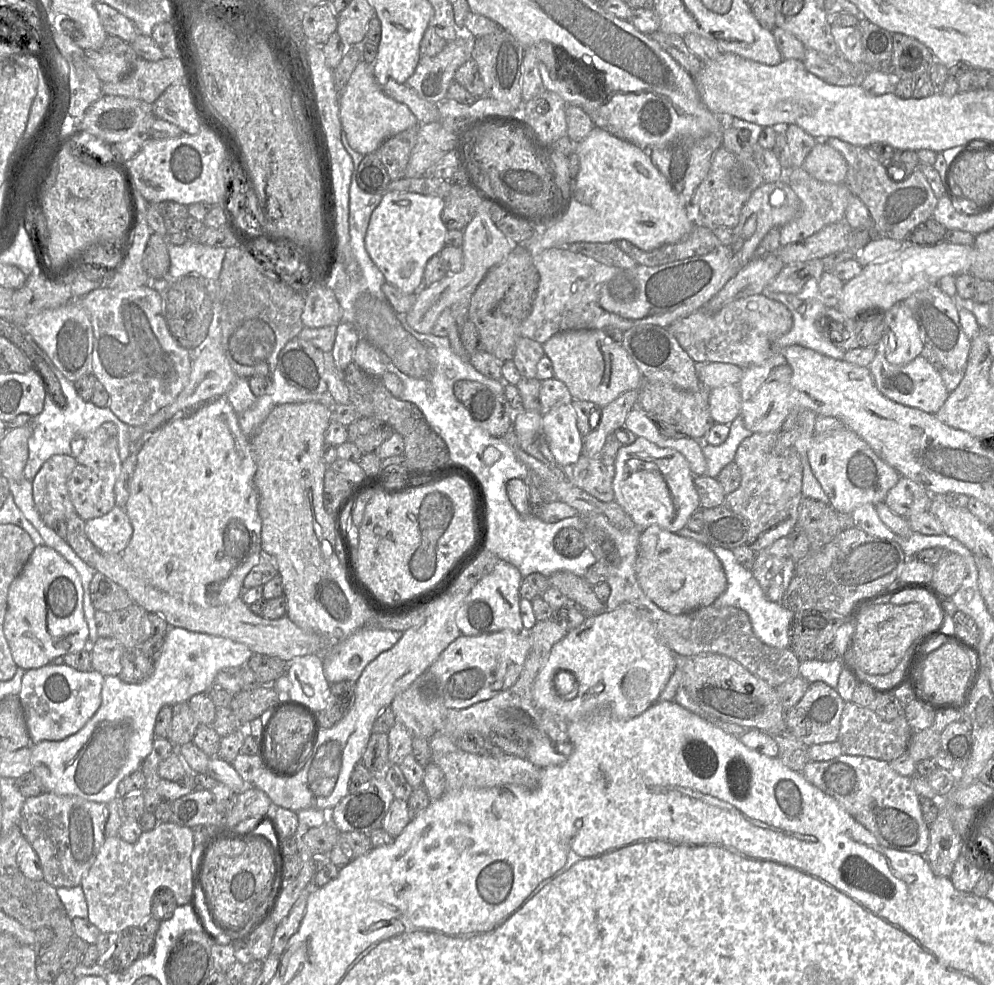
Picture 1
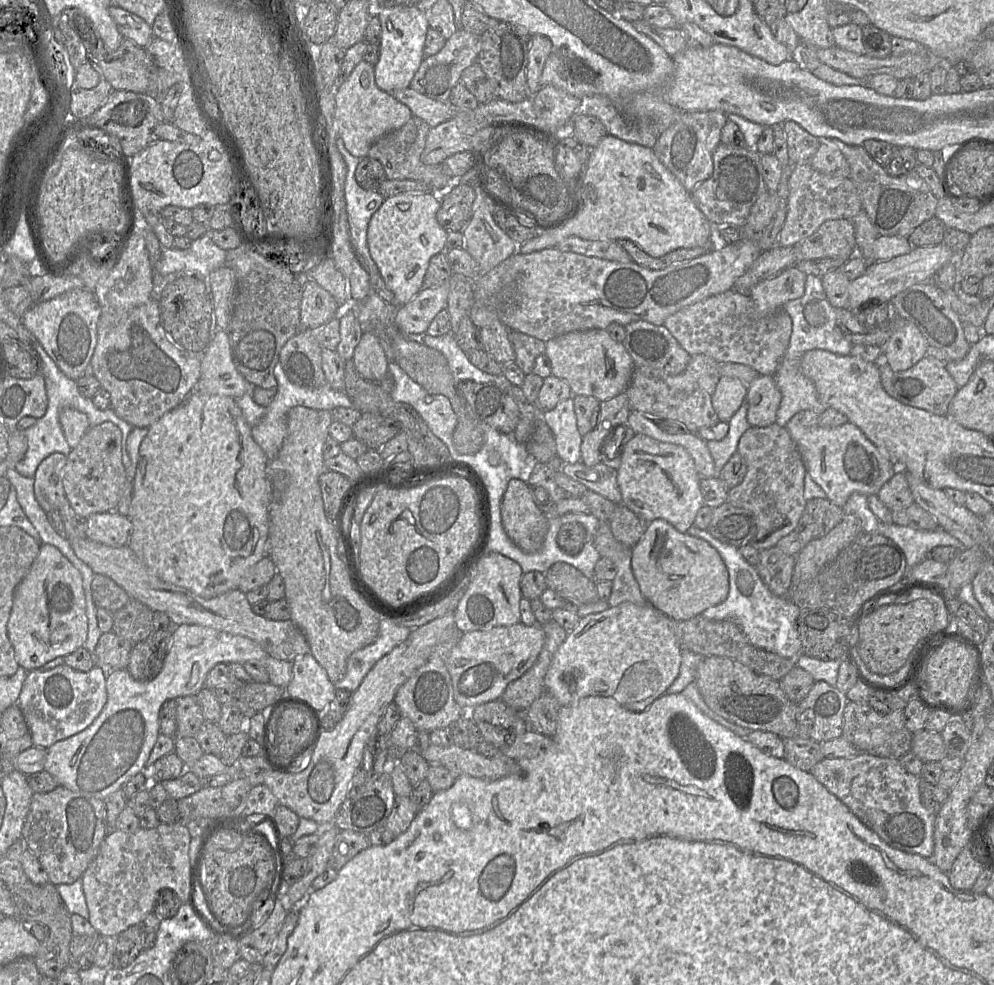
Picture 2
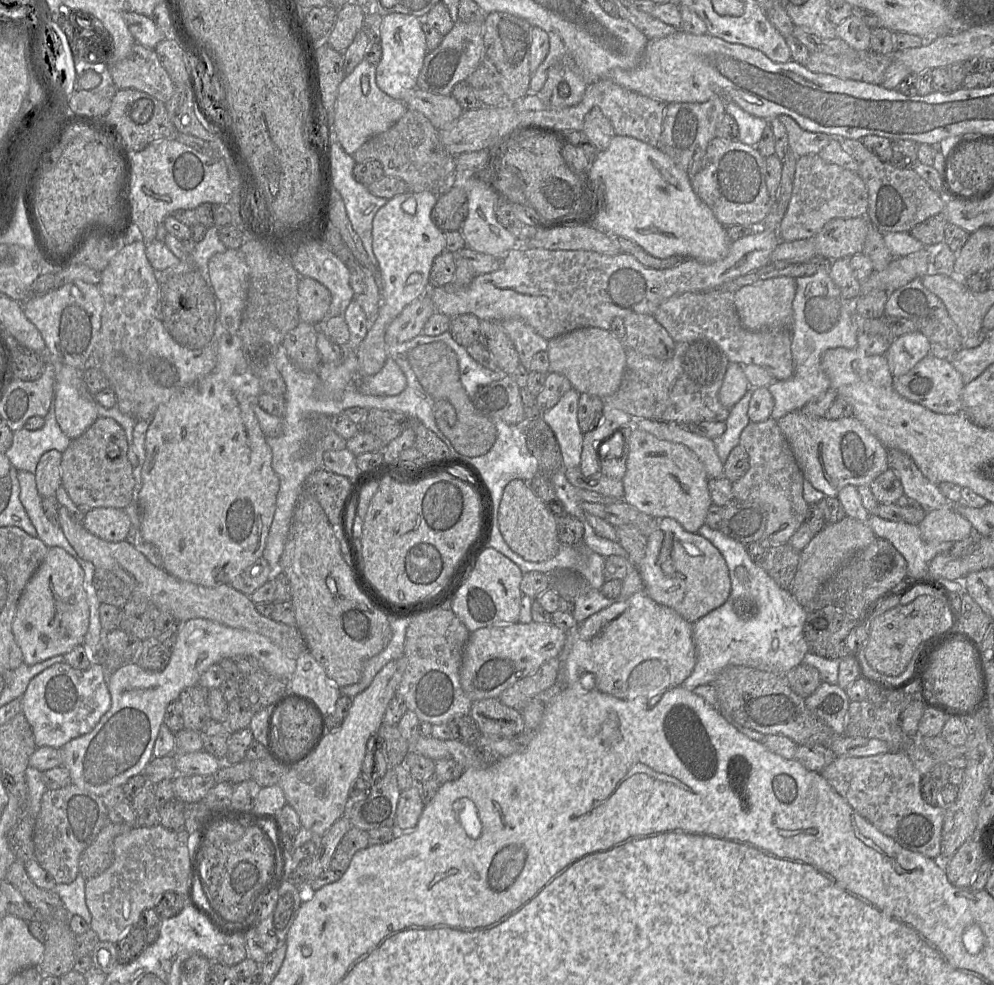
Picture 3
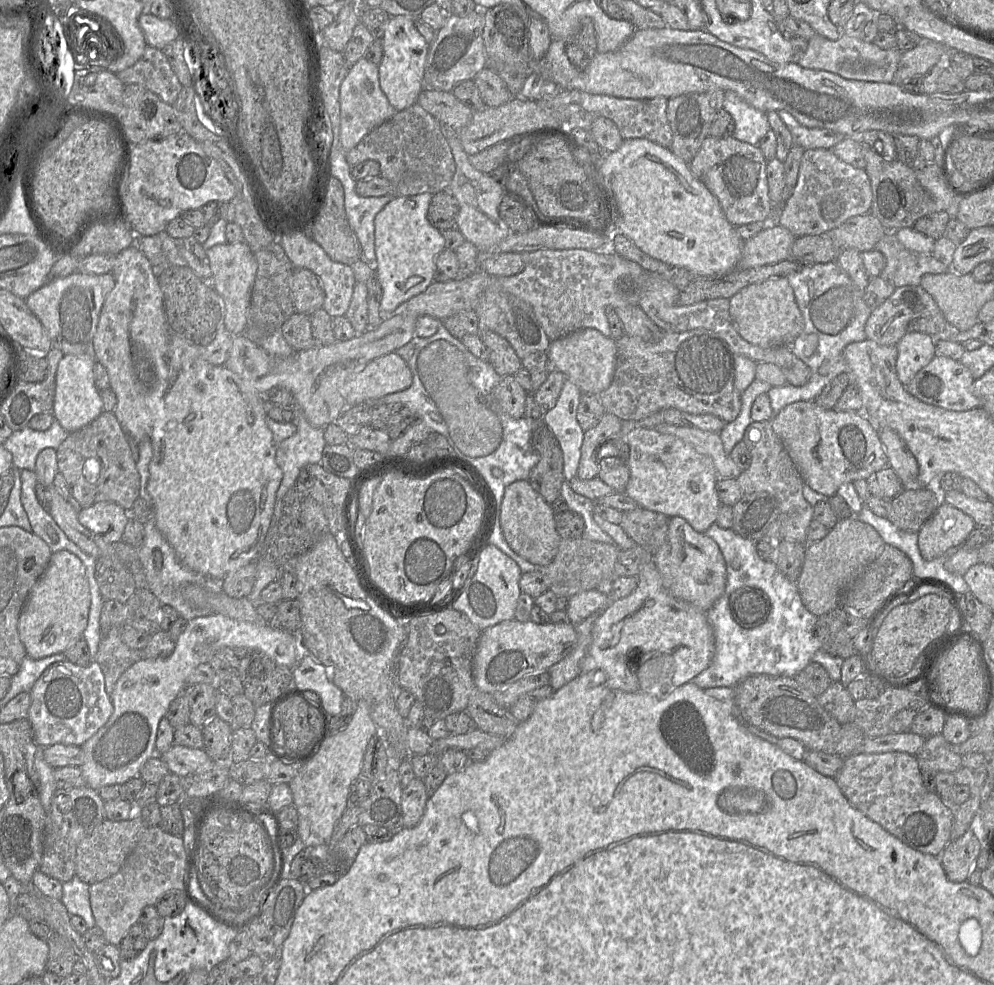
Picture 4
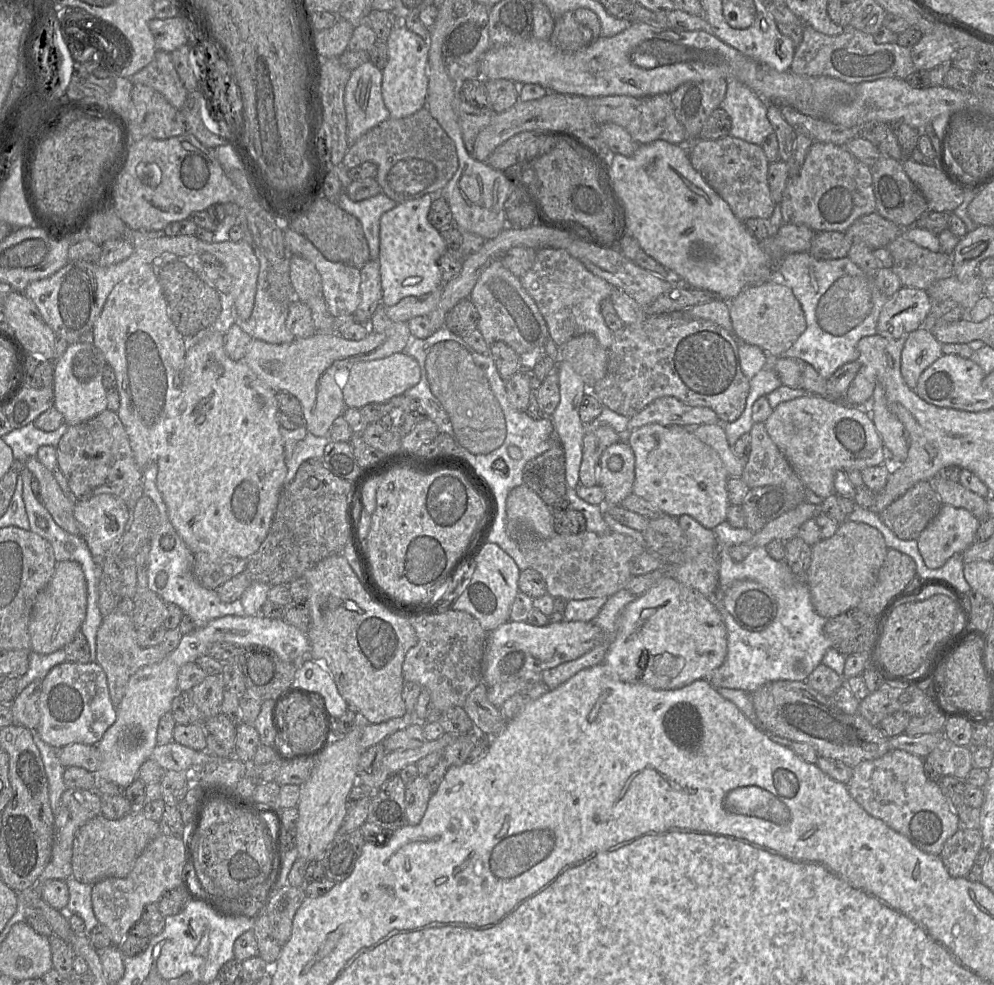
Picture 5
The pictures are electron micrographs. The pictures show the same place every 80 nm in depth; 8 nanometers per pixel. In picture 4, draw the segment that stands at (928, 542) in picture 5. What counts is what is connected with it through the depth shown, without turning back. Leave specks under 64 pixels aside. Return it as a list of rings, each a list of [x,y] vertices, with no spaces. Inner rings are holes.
[[[941,502],[934,514],[918,531],[918,547],[925,560],[942,556],[950,548],[959,548],[975,529],[974,520],[963,511]]]

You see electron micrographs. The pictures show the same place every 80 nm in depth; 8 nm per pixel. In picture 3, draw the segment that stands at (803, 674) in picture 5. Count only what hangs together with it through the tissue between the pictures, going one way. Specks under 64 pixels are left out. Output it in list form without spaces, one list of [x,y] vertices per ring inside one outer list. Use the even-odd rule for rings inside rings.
[[[705,524],[697,533],[709,540],[724,557],[731,591],[725,603],[692,623],[696,664],[689,677],[678,687],[693,691],[700,685],[712,684],[728,666],[746,666],[786,674],[800,665],[809,652],[803,634],[808,611],[797,602],[790,590],[781,588],[760,565],[751,560],[746,545]],[[738,598],[755,602],[755,617],[742,619],[737,616],[733,605]]]

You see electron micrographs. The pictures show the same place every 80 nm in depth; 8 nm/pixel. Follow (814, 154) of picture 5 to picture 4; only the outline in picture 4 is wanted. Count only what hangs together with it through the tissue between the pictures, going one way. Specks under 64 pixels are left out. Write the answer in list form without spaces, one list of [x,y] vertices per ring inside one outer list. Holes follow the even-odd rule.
[[[831,149],[805,150],[798,173],[798,181],[792,195],[782,207],[777,224],[789,230],[794,237],[824,234],[854,216],[870,213],[872,188],[864,169],[858,169],[838,158]]]

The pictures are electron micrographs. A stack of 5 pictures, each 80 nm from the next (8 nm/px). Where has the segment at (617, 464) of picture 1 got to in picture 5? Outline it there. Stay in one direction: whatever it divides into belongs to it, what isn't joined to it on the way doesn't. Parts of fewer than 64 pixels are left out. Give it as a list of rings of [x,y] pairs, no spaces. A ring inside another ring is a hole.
[[[647,424],[622,436],[622,439],[627,441],[635,455],[633,494],[652,503],[666,515],[675,518],[689,515],[708,529],[713,529],[726,520],[730,506],[727,492],[728,473],[717,452],[699,440],[688,428]]]

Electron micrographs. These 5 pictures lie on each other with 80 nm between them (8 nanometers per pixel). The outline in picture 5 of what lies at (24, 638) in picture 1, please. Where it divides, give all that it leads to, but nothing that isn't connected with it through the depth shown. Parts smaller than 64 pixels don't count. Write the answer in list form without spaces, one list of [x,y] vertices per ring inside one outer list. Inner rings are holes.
[[[75,561],[57,562],[51,580],[37,595],[31,611],[28,624],[30,649],[41,655],[63,649],[80,630],[86,608],[87,585],[80,564]]]

